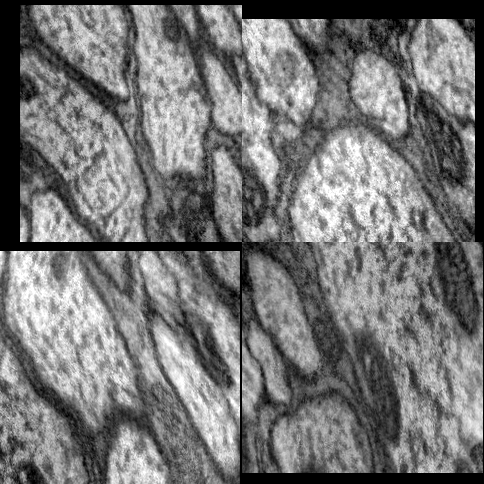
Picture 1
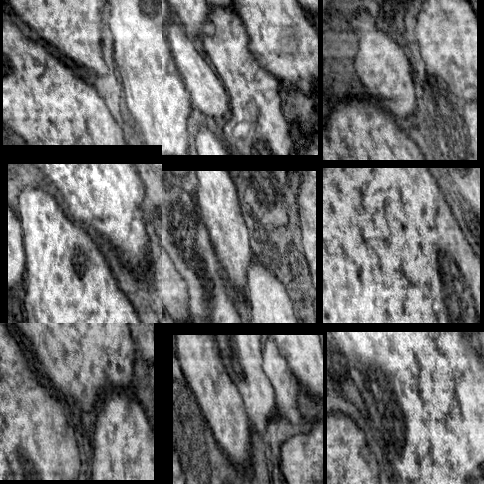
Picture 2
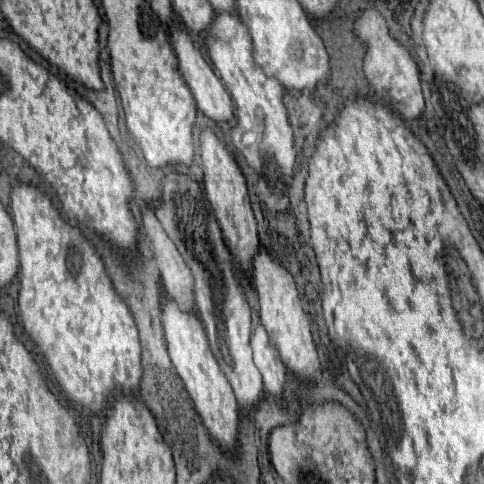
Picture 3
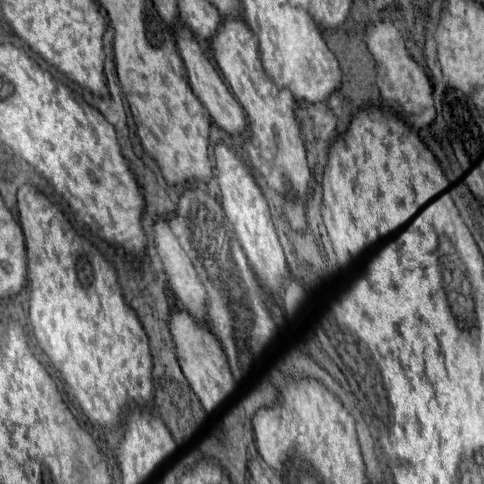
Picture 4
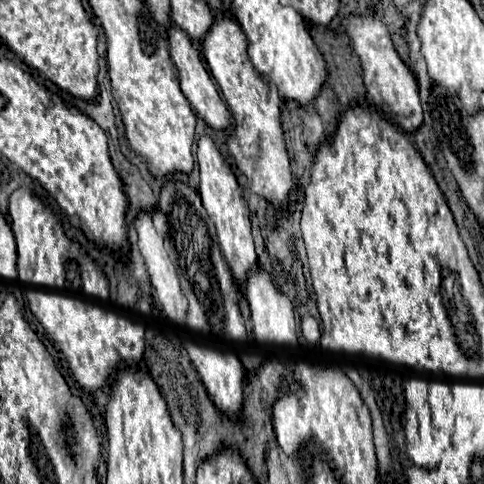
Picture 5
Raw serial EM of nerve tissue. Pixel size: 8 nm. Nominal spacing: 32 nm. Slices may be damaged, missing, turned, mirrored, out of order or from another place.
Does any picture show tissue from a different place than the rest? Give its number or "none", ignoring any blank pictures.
none

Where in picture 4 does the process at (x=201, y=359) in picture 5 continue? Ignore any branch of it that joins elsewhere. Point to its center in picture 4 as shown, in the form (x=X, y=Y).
(x=204, y=365)

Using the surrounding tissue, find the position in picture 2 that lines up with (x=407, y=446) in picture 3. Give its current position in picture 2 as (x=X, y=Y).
(x=411, y=455)

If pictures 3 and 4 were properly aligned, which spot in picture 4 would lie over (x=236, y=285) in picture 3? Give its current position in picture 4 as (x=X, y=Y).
(x=263, y=313)

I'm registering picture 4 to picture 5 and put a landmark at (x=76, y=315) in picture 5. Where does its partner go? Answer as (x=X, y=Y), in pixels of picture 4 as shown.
(x=84, y=347)

